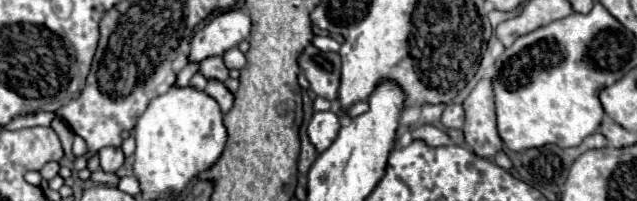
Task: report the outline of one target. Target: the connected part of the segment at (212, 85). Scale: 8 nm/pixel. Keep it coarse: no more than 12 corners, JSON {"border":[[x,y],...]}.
{"border":[[209,81],[203,89],[213,97],[221,111],[227,113],[233,105],[233,95],[221,81]]}

